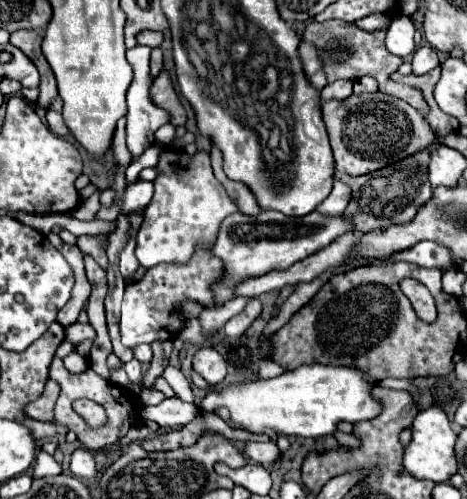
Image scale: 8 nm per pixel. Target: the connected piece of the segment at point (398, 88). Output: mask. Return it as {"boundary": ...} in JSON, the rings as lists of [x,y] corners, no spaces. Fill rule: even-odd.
{"boundary":[[[332,19],[332,21],[324,21],[324,23],[312,21],[310,25],[306,25],[302,41],[312,43],[318,49],[318,55],[322,53],[322,69],[328,77],[328,83],[334,83],[340,79],[354,81],[364,75],[370,75],[378,81],[378,87],[382,93],[404,99],[406,103],[416,107],[420,113],[426,113],[426,103],[422,101],[422,93],[418,93],[414,87],[406,87],[402,83],[390,81],[390,73],[394,73],[404,63],[404,59],[394,57],[392,53],[386,51],[384,35],[386,35],[386,27],[376,29],[376,31],[364,31],[364,29],[358,29],[354,23]]]}

